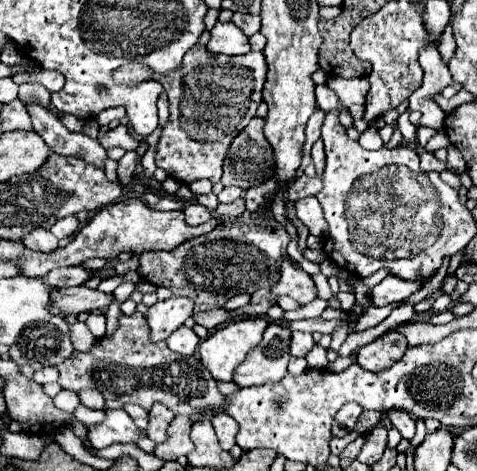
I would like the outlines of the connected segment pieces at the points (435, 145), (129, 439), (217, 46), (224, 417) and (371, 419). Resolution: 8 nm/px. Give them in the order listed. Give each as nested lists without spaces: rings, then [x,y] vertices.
[[[439,131],[433,139],[429,139],[429,143],[425,145],[425,151],[435,153],[435,151],[441,149],[441,147],[449,147],[449,137],[445,135],[445,131]]]
[[[105,409],[105,419],[87,429],[87,439],[95,449],[103,449],[113,443],[135,443],[143,435],[145,433],[135,427],[133,419],[123,409]]]
[[[217,21],[211,29],[211,39],[207,41],[207,51],[223,53],[223,55],[245,55],[249,53],[249,43],[243,31],[235,27],[231,21],[221,23]]]
[[[219,411],[213,417],[213,427],[215,427],[217,439],[221,443],[221,449],[229,451],[235,445],[235,435],[237,435],[237,429],[239,429],[237,423],[235,423],[235,419],[231,419],[227,413]]]
[[[363,411],[363,415],[359,417],[359,421],[357,421],[357,425],[355,425],[355,429],[351,433],[357,433],[357,437],[365,435],[367,431],[371,431],[371,427],[375,427],[379,423],[379,417],[381,417],[381,413],[375,413],[375,411],[365,413]]]

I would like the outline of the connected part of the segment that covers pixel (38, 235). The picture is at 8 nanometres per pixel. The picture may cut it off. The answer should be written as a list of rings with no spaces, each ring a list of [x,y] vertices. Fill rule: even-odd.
[[[41,227],[23,235],[19,239],[19,243],[29,247],[31,251],[43,251],[43,253],[49,253],[49,251],[57,249],[57,237],[53,237],[53,233],[49,229],[41,229]]]

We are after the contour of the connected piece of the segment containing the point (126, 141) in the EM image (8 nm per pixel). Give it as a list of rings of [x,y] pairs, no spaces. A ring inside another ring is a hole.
[[[119,125],[119,127],[115,127],[115,129],[109,129],[105,135],[99,135],[99,143],[105,147],[105,149],[109,149],[109,147],[123,147],[123,149],[135,149],[139,143],[131,137],[131,133],[129,133],[129,129],[125,127],[125,125]]]

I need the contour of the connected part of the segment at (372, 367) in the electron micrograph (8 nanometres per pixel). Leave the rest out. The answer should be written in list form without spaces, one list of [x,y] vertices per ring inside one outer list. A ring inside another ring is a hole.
[[[387,331],[357,353],[357,363],[369,371],[383,371],[397,363],[407,351],[407,339],[397,331]]]

